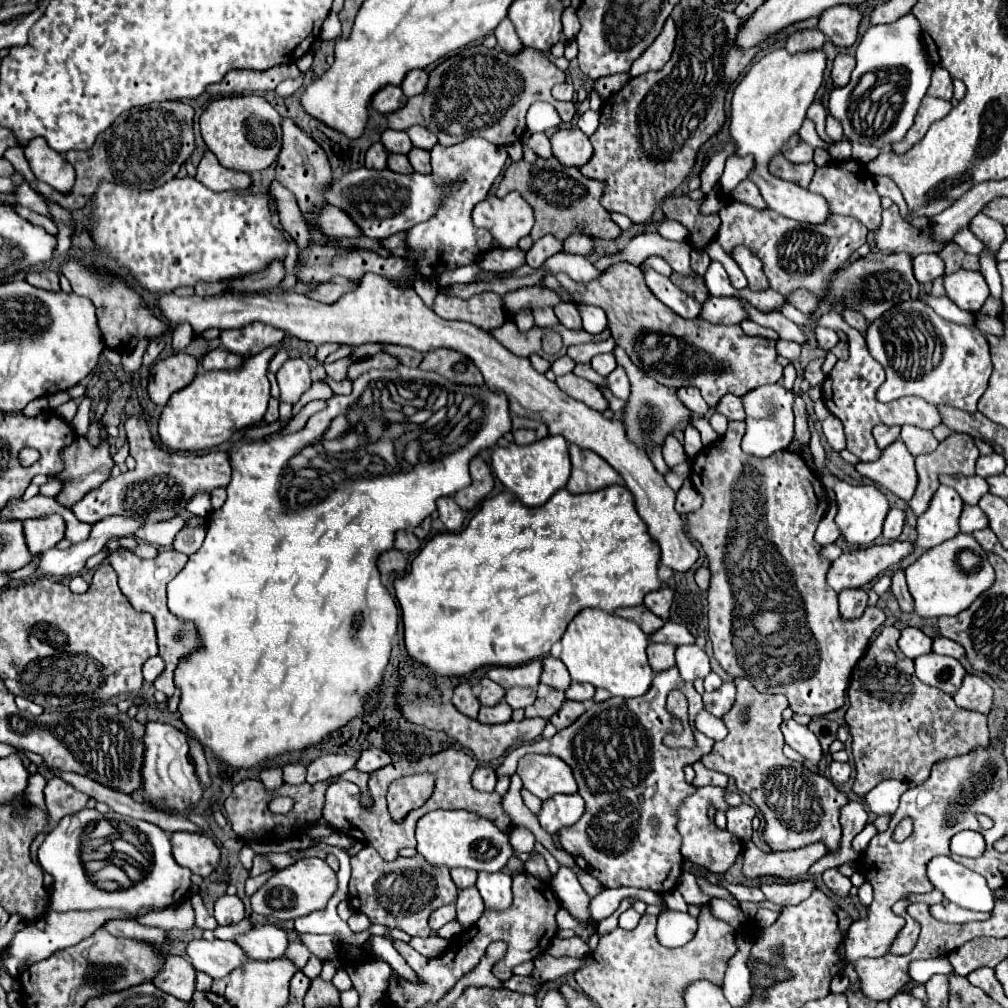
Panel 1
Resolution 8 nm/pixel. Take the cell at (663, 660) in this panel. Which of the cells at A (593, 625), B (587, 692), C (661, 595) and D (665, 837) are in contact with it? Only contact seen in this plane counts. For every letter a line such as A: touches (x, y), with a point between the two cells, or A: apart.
A: touches (648, 660)
B: apart
C: apart
D: touches (665, 669)

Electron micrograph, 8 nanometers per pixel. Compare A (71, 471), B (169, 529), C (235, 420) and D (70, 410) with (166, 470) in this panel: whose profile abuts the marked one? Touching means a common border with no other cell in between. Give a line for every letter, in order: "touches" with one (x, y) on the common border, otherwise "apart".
A: touches (91, 489)
B: touches (165, 519)
C: touches (182, 451)
D: apart

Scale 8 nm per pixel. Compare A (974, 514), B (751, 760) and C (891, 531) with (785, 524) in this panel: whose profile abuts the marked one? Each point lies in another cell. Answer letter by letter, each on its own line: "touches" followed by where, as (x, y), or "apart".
A: apart
B: touches (761, 691)
C: apart

